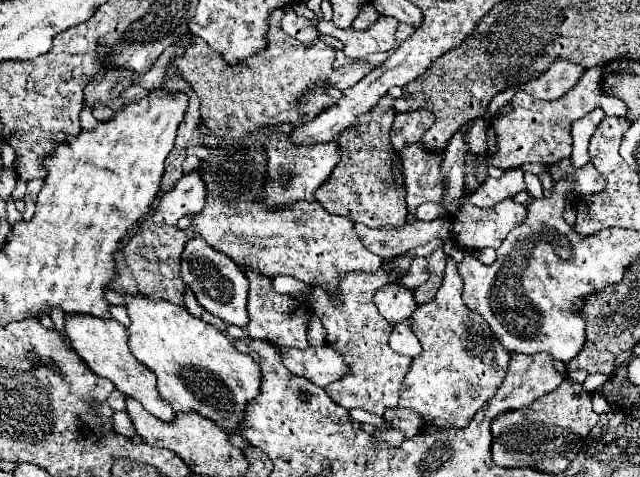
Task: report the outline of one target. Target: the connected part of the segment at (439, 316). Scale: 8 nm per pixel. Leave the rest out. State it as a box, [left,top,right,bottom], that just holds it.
[399,258,509,428]

